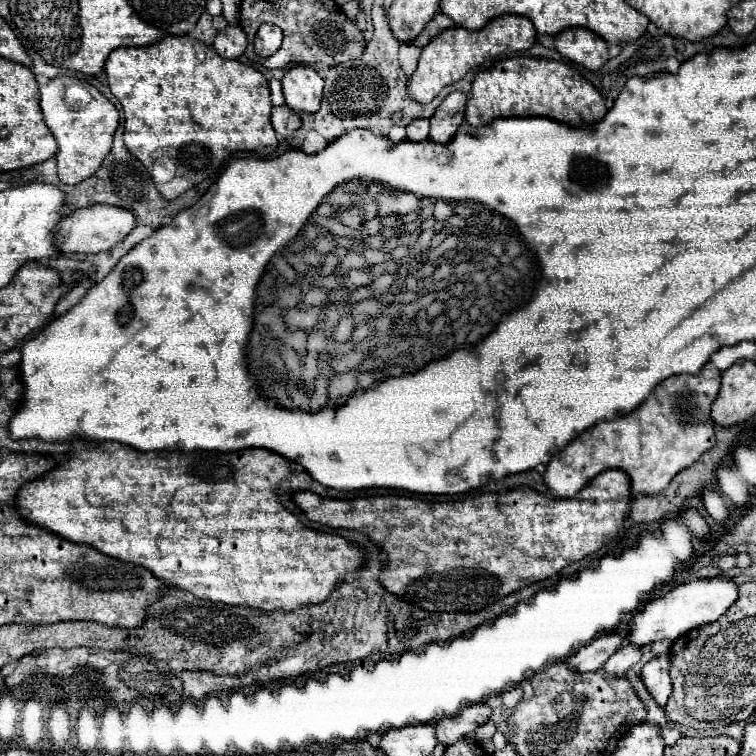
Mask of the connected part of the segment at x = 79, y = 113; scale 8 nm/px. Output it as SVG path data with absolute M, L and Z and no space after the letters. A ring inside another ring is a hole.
M55 76L53 80L49 80L45 86L39 88L39 96L41 96L41 112L43 112L43 118L45 118L45 124L49 126L51 134L55 136L57 140L57 146L59 146L59 152L57 152L57 168L59 168L59 178L61 182L65 184L77 184L85 178L89 178L89 174L93 174L103 158L109 154L111 150L111 144L113 144L113 134L117 130L117 124L119 124L119 112L117 108L113 106L113 102L109 98L105 98L97 88L93 88L89 84L89 90L85 88L79 88L77 82L81 80L75 80L75 78L69 78L69 76Z

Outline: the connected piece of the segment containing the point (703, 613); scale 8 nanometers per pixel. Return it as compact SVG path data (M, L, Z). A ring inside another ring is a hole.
M727 578L691 580L687 584L681 584L673 590L669 590L665 596L647 602L641 612L635 612L629 622L625 642L633 644L633 646L645 646L645 644L653 644L663 638L675 640L681 634L695 630L697 626L715 622L721 614L725 614L725 610L735 600L737 600L737 584L733 580L727 580Z

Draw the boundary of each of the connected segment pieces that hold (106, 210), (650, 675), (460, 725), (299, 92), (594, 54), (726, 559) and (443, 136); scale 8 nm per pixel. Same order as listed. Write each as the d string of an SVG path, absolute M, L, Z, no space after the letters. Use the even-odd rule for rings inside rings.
M97 204L97 206L73 210L69 216L65 216L59 222L55 238L57 238L61 252L67 252L67 254L99 254L99 252L113 250L119 242L123 242L131 234L133 228L135 228L133 210L127 210L121 206Z
M659 656L647 662L641 670L641 680L653 700L663 708L669 694L671 694L671 680L669 680L669 656Z
M483 704L477 706L469 706L465 708L461 714L453 716L453 718L443 718L437 722L437 742L451 746L459 740L463 740L469 732L473 732L479 724L487 722L491 716L491 710Z
M307 64L293 66L283 80L285 104L295 112L317 112L323 98L323 78Z
M567 28L555 34L555 48L575 64L599 70L609 60L607 42L587 28Z
M729 554L717 558L717 560L713 562L713 564L715 564L715 568L719 570L719 574L727 574L729 570L736 567L736 561L734 555Z
M451 92L441 102L441 106L431 116L429 138L433 142L445 144L451 140L451 136L457 132L457 128L465 120L465 102L467 102L467 96L463 92Z

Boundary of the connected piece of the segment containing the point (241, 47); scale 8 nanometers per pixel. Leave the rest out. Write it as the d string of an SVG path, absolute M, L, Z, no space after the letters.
M229 24L225 30L217 32L213 48L217 50L217 54L221 58L235 60L235 58L239 58L245 52L245 48L247 48L247 36L241 30L241 26L231 26Z

